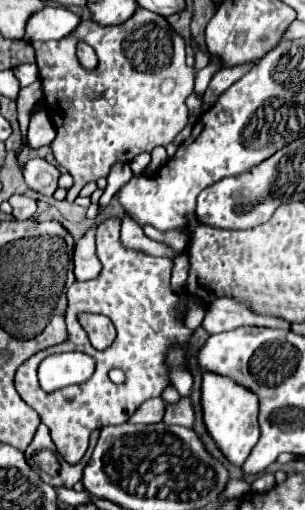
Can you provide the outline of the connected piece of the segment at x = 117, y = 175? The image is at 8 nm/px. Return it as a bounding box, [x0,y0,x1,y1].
[99,163,133,213]

